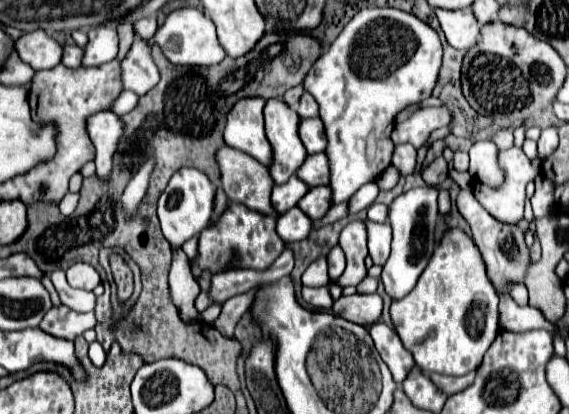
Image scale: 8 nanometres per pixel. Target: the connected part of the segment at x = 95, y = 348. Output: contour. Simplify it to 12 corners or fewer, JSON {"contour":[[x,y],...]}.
{"contour":[[98,341],[90,343],[90,359],[104,365],[106,351]]}

